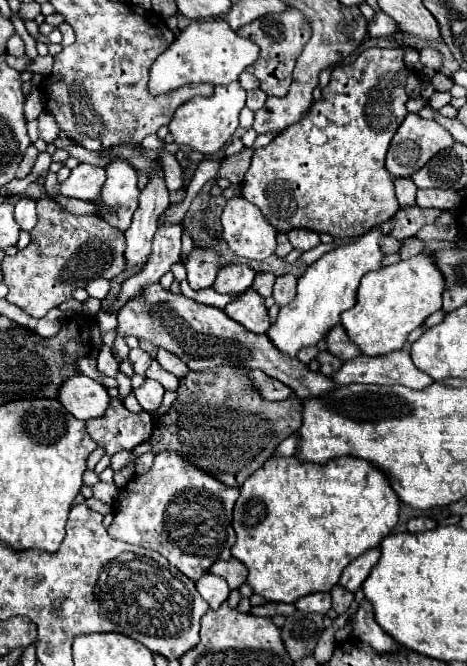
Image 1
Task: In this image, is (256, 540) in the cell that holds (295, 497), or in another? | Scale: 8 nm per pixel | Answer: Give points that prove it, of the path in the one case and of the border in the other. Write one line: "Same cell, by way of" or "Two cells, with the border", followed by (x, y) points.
Same cell, by way of (288, 505), (271, 517)

